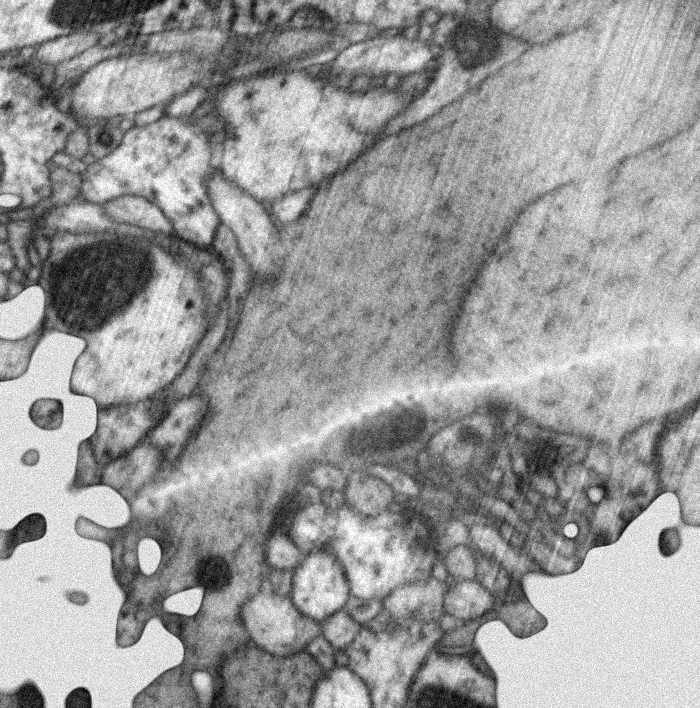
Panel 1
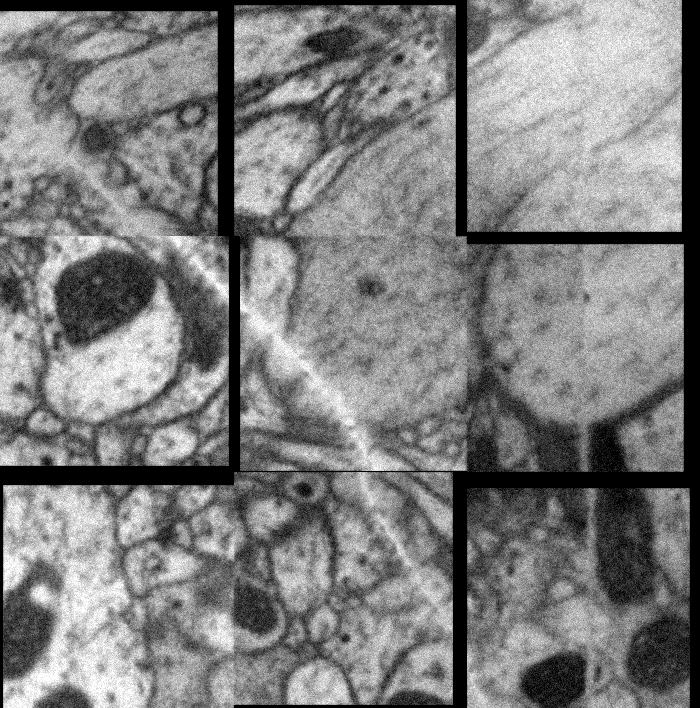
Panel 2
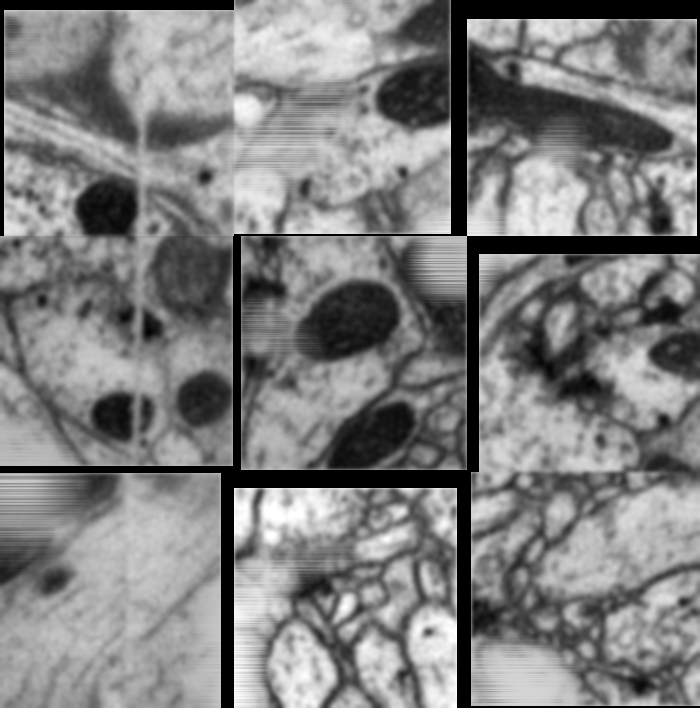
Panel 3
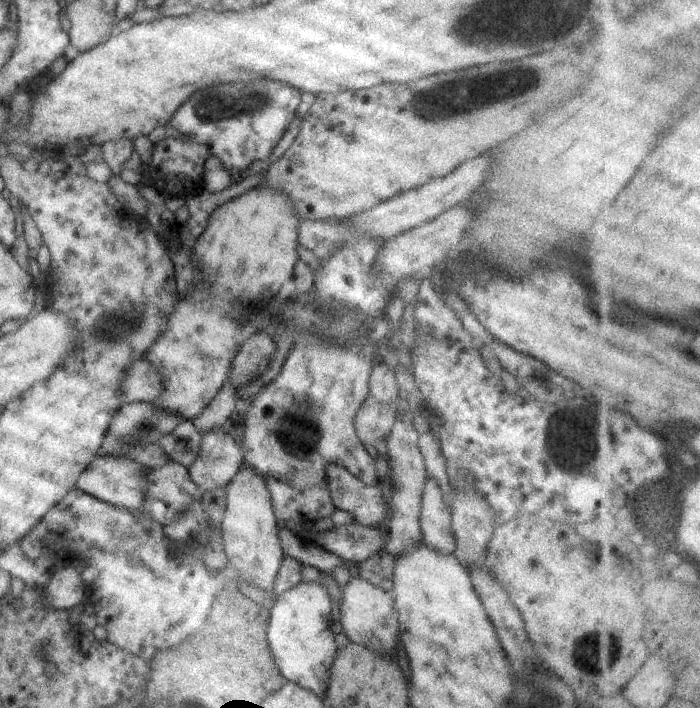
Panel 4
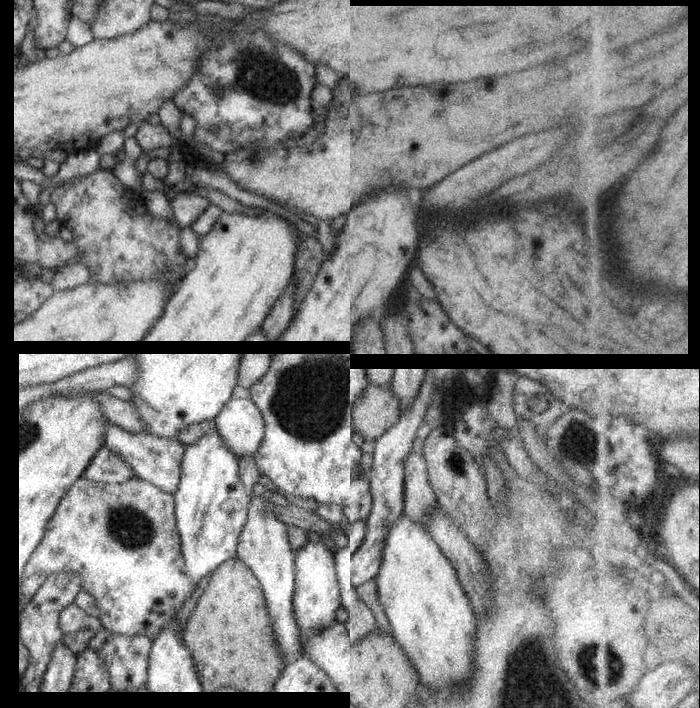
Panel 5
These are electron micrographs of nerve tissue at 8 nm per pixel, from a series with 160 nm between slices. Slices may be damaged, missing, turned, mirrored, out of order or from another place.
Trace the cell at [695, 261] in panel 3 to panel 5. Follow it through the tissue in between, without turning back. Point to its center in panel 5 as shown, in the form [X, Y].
[240, 425]

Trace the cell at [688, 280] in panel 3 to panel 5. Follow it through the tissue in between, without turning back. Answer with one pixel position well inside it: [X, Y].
[159, 461]

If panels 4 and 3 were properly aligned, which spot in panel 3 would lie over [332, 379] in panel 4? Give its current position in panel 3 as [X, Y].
[562, 162]

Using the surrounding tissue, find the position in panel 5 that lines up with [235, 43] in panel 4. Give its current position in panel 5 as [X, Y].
[248, 30]

